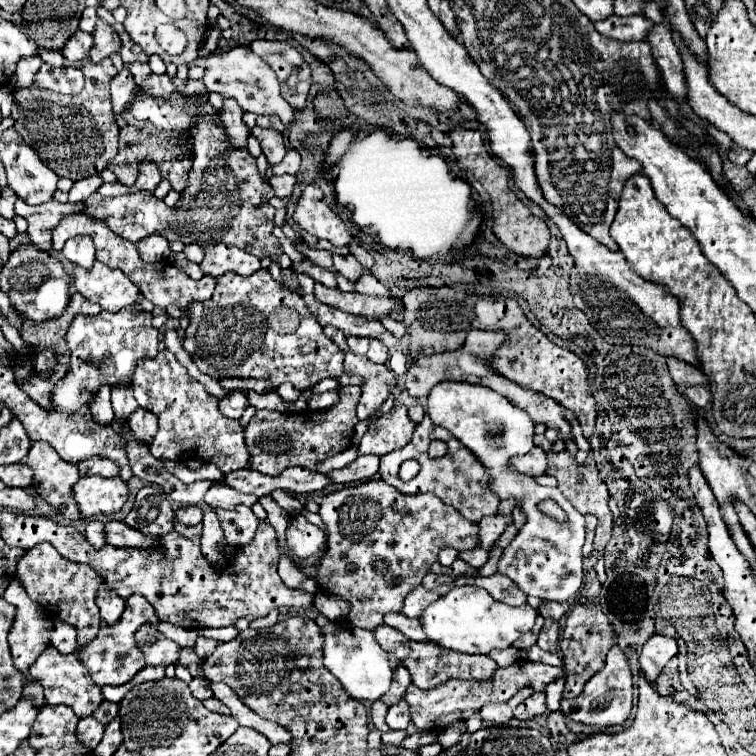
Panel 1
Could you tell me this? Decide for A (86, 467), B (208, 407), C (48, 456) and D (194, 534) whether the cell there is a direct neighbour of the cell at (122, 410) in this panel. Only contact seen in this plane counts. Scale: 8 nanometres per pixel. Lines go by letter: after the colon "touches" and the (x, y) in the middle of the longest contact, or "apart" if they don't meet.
A: apart
B: touches (134, 396)
C: apart
D: apart

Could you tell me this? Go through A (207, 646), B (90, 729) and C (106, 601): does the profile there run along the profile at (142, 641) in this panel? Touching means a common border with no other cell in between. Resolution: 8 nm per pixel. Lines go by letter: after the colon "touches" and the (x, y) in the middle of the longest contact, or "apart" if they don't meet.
A: apart
B: apart
C: apart

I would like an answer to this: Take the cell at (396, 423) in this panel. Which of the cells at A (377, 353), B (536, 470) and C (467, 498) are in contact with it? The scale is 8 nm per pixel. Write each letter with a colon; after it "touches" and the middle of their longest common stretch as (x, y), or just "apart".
A: apart
B: apart
C: touches (402, 446)

